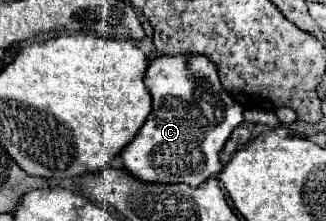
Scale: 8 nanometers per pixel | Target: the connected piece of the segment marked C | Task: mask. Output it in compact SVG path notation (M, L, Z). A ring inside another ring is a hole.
M163 55L147 67L145 85L153 97L153 111L137 137L123 149L123 167L135 177L143 177L151 183L189 183L191 187L197 187L209 177L215 177L223 169L219 153L225 141L231 131L243 123L243 105L223 91L215 63L203 55Z

